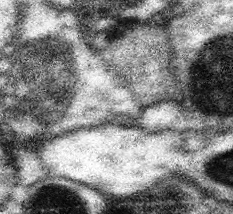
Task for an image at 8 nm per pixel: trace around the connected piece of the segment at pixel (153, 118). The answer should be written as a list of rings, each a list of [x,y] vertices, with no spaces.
[[[163,100],[163,102],[157,102],[157,104],[145,106],[137,126],[141,130],[147,130],[149,134],[153,134],[153,132],[171,130],[173,126],[181,126],[181,120],[183,120],[181,102]]]

